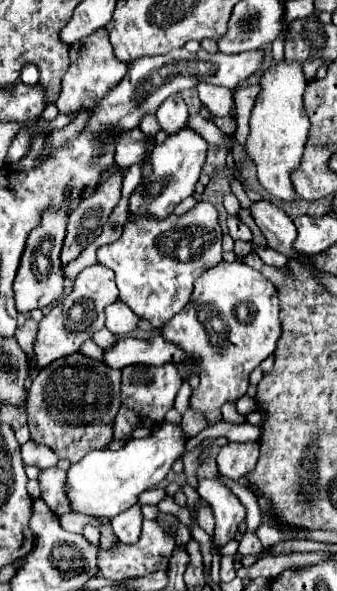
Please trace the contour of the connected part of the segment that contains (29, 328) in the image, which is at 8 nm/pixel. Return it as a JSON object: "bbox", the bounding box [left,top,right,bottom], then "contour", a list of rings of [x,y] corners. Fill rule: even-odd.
{"bbox":[16,320,38,360],"contour":[[[26,320],[18,330],[16,330],[16,340],[20,344],[20,348],[26,352],[28,358],[34,360],[34,340],[36,340],[36,332],[38,332],[38,322],[36,320]]]}

